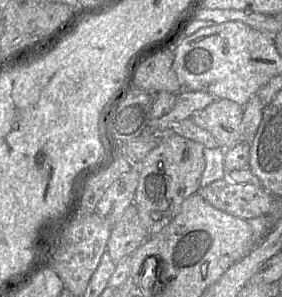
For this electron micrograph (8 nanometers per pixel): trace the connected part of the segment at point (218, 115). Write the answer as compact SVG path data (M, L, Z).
M216 99L190 118L210 132L224 150L242 141L243 107L232 100Z

